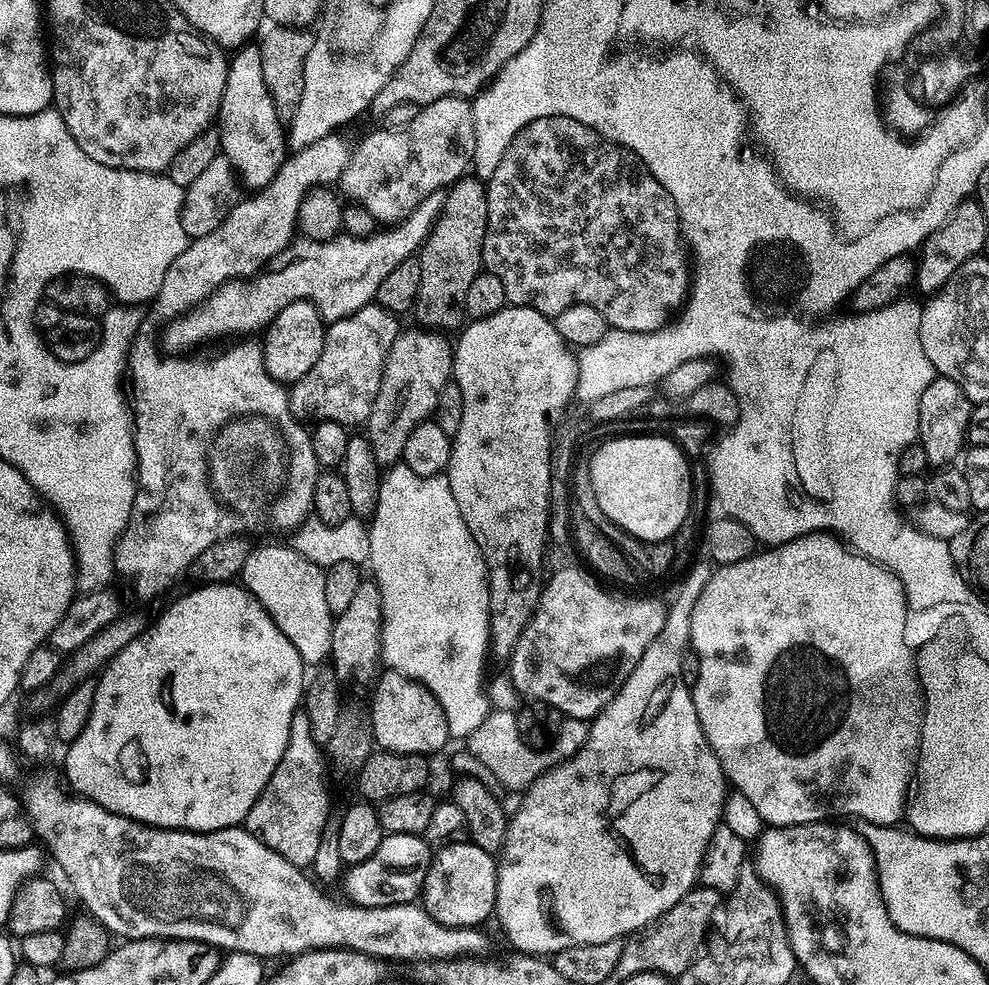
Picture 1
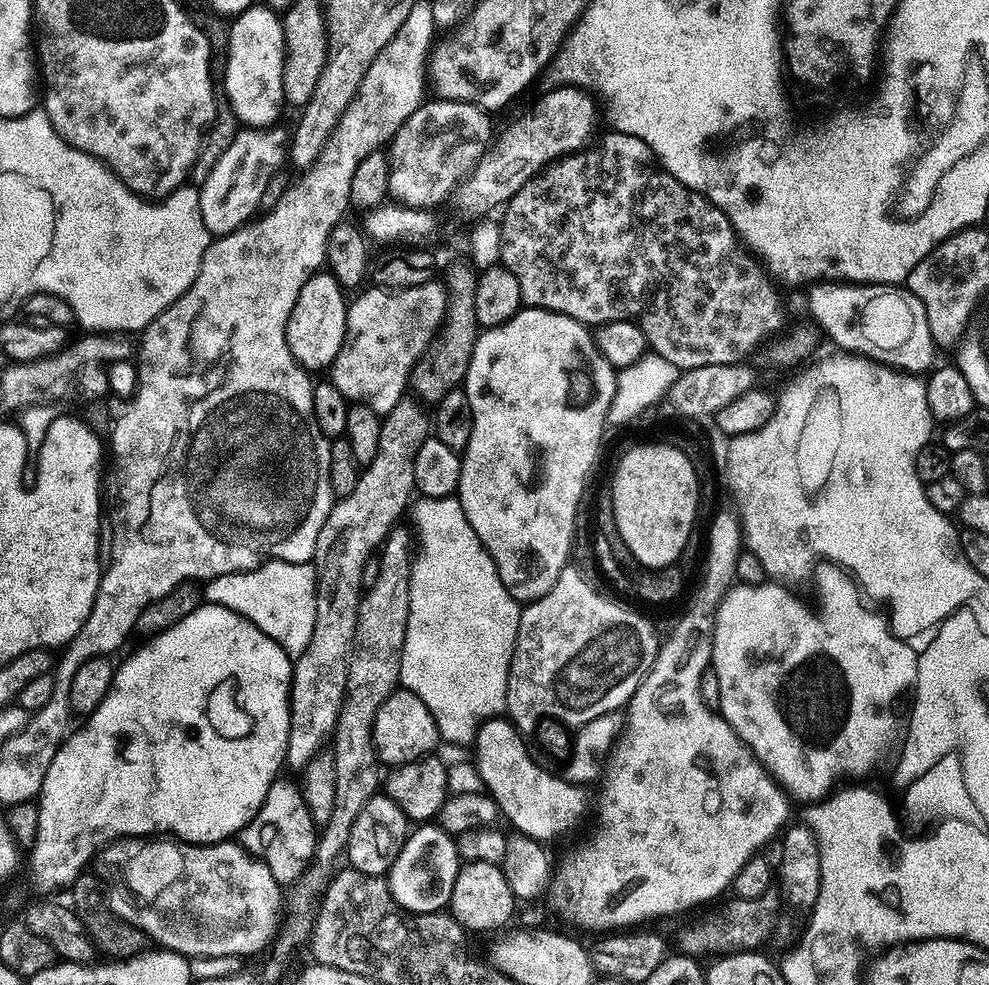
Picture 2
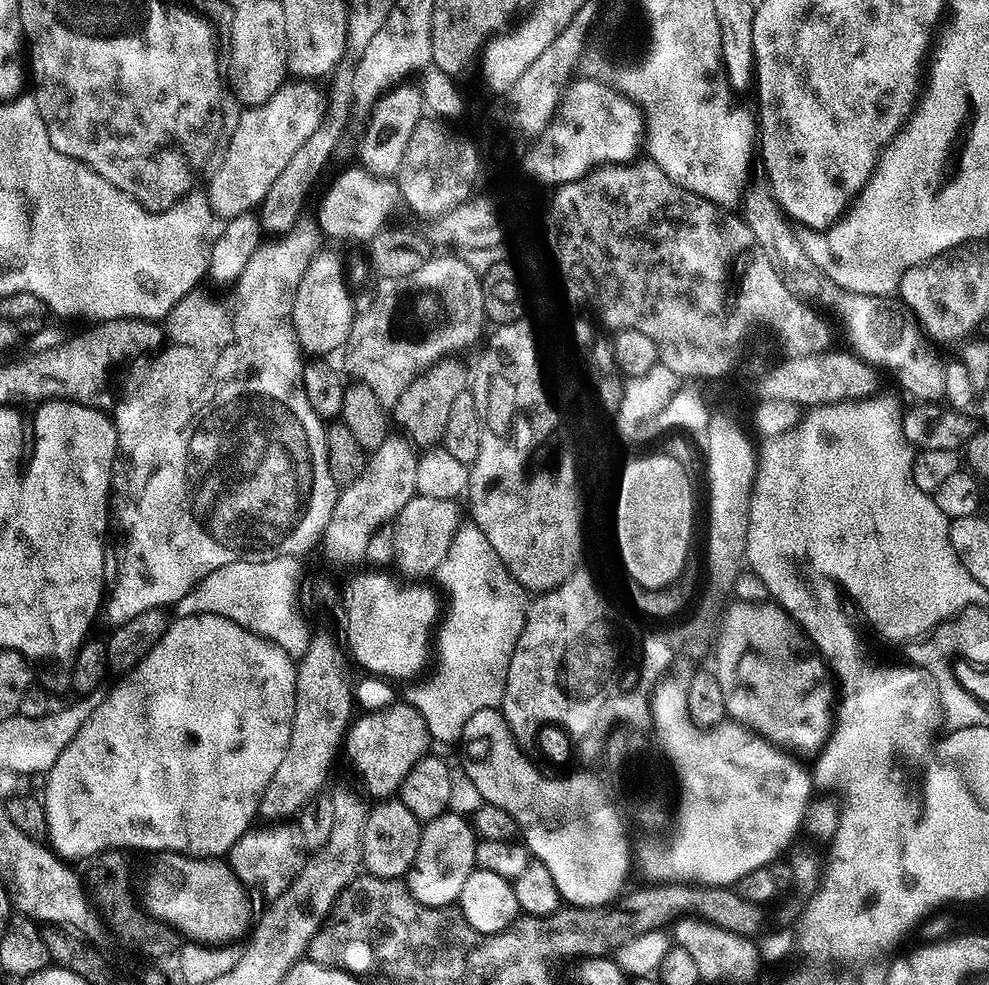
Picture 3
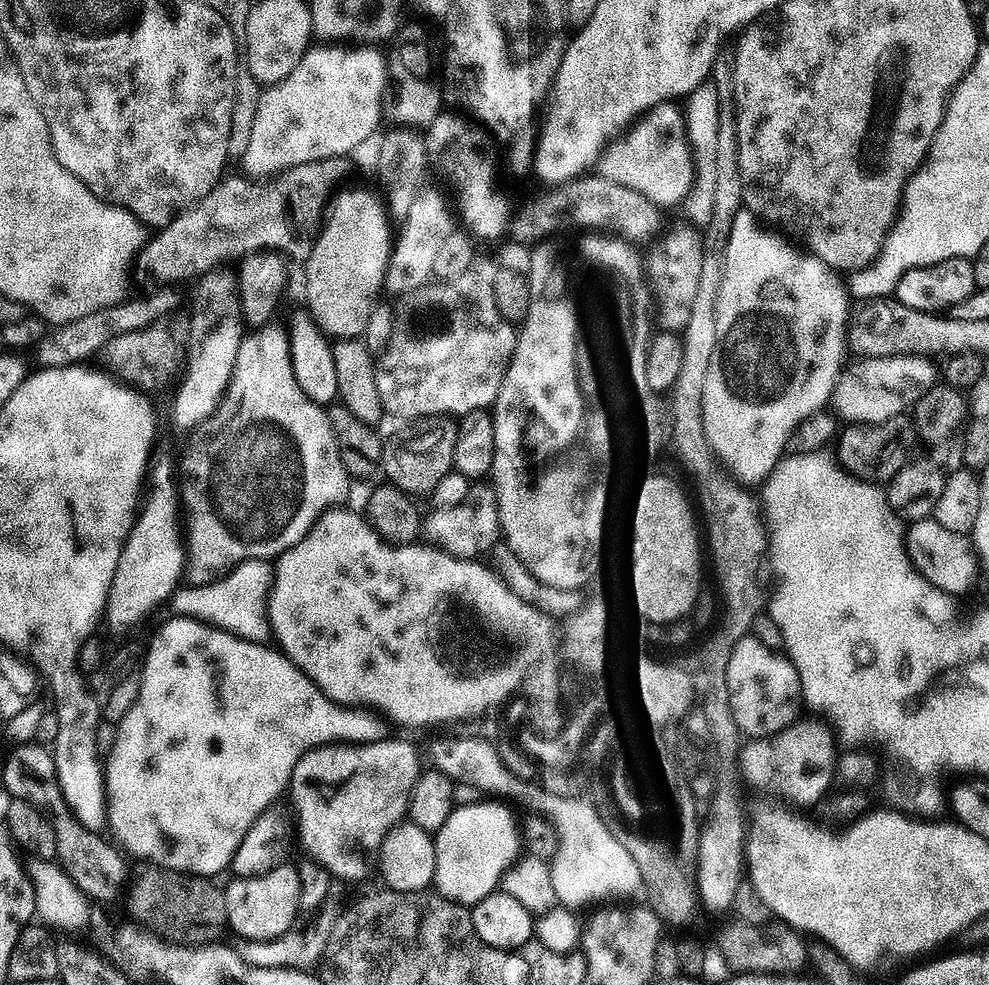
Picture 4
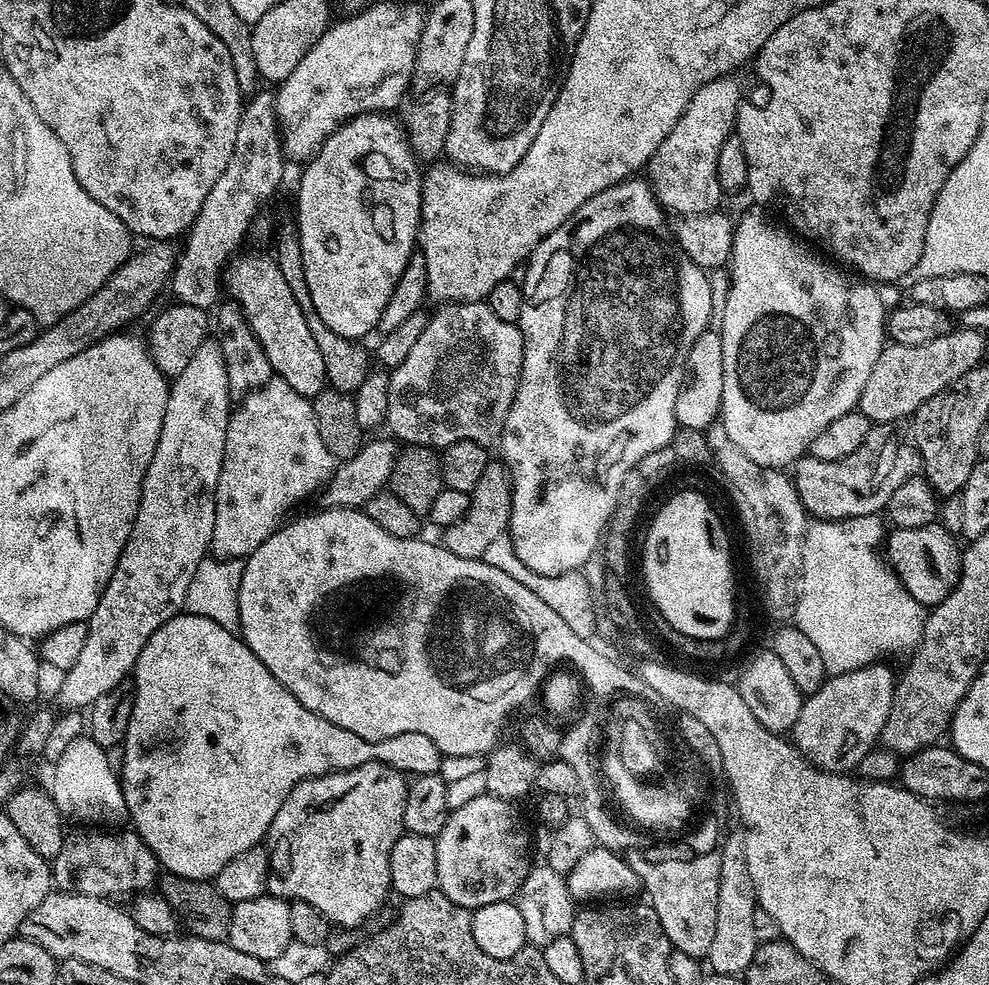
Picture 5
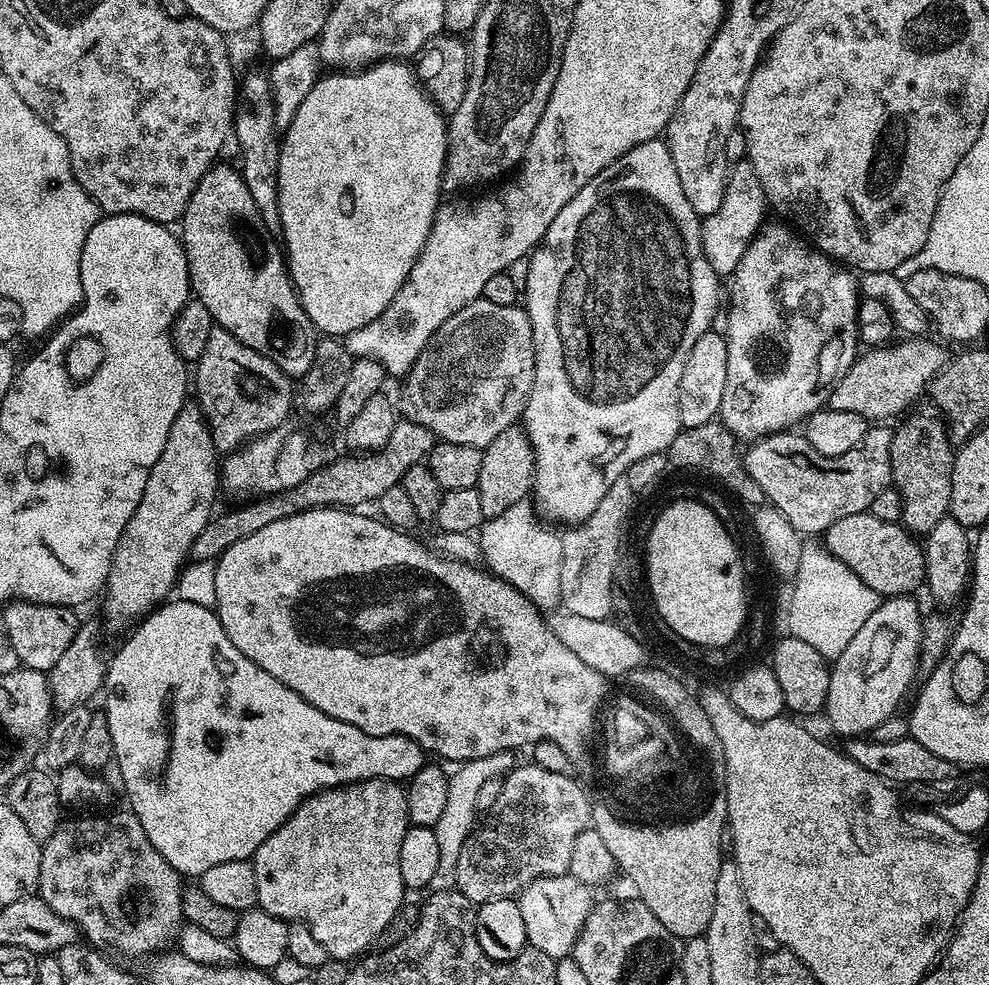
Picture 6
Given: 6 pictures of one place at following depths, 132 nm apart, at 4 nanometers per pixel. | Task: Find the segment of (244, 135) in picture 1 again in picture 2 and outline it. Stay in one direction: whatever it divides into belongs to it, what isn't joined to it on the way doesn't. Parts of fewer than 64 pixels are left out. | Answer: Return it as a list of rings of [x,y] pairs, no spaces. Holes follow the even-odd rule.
[[[253,6],[241,12],[231,21],[232,29],[227,29],[229,38],[225,58],[225,76],[223,93],[228,96],[230,106],[241,125],[249,129],[267,128],[275,125],[280,116],[280,108],[285,107],[282,90],[282,66],[284,65],[284,25],[281,17],[267,6]]]

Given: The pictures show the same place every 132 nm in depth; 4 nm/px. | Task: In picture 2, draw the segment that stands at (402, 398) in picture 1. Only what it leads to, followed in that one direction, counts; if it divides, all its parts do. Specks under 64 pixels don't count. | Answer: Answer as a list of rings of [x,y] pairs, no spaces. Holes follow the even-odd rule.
[[[400,399],[381,419],[378,454],[374,454],[372,461],[359,473],[354,490],[333,503],[326,522],[322,522],[322,530],[318,530],[314,557],[314,634],[310,634],[304,653],[295,657],[292,689],[288,692],[290,730],[286,760],[297,770],[306,768],[318,754],[322,740],[327,741],[336,730],[348,673],[346,659],[356,632],[356,607],[362,595],[363,568],[387,540],[389,532],[397,527],[396,519],[403,510],[405,513],[414,496],[414,454],[430,435],[430,416],[424,413],[425,405],[419,399],[411,399]]]

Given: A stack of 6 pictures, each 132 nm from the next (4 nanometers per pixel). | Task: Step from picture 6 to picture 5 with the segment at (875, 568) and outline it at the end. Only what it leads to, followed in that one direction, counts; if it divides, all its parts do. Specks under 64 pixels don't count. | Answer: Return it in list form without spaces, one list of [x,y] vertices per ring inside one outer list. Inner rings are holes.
[[[935,522],[914,529],[893,527],[886,536],[886,560],[896,577],[904,584],[904,589],[925,606],[940,604],[952,592],[960,576],[961,547],[956,544],[957,537],[944,527],[943,523]]]

